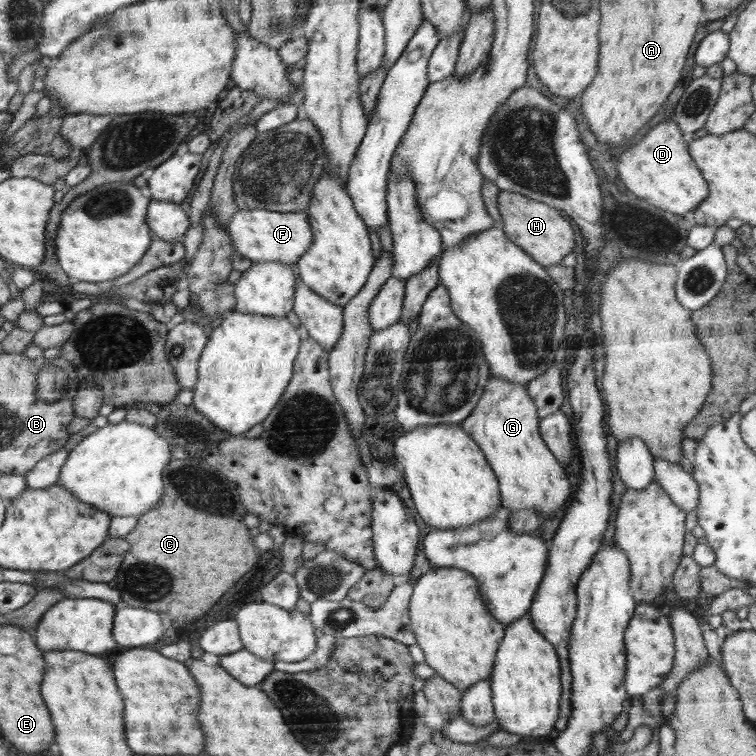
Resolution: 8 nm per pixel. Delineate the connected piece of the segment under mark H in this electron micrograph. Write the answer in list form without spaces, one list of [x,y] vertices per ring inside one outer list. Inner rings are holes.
[[[500,191],[498,198],[498,210],[502,218],[502,228],[505,235],[512,243],[523,247],[525,251],[536,262],[543,264],[545,267],[560,264],[566,267],[576,265],[575,254],[570,254],[576,246],[574,240],[574,228],[570,220],[558,214],[558,209],[550,208],[543,202],[536,202],[522,194],[516,192]],[[568,254],[568,258],[564,258]],[[564,258],[564,262],[560,262]]]

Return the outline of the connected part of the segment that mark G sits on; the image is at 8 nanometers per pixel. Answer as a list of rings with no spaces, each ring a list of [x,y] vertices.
[[[490,376],[479,404],[460,425],[479,443],[499,479],[501,505],[512,513],[534,509],[546,520],[555,516],[554,510],[564,508],[564,502],[570,496],[570,482],[564,468],[544,442],[539,430],[540,421],[527,385]]]

